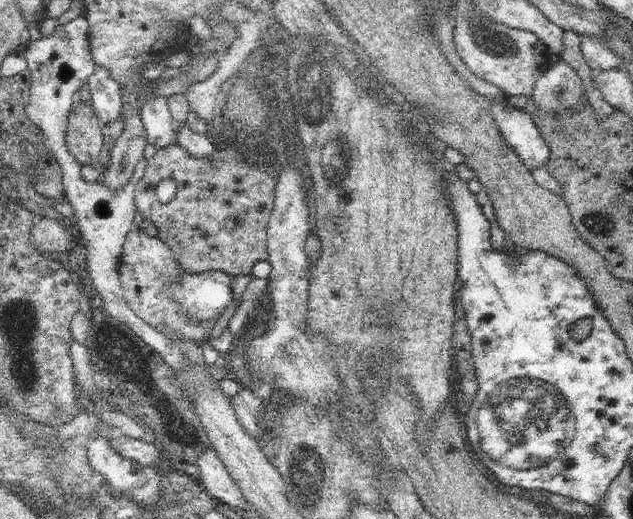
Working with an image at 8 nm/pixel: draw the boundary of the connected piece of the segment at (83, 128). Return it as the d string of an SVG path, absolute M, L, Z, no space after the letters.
M91 100L77 106L68 116L66 145L82 166L96 166L103 146L103 126L94 114Z

